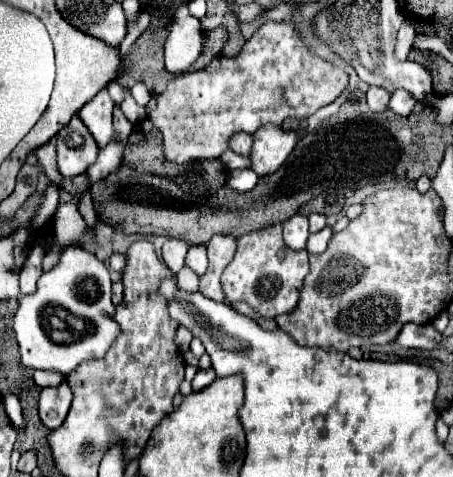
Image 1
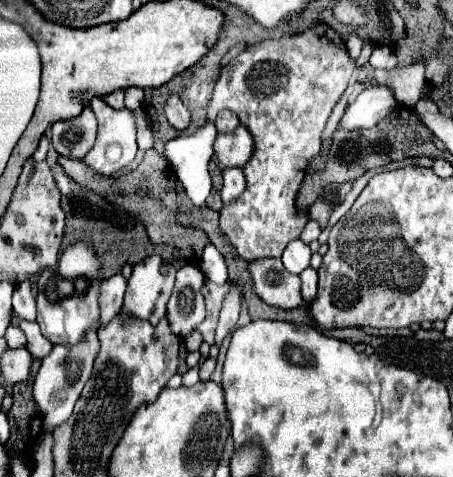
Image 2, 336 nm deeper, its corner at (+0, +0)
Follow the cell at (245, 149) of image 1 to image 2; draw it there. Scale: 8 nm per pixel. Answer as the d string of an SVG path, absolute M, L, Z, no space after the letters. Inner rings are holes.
M222 110L218 116L216 116L216 128L218 132L230 132L238 126L238 116L232 112L232 110Z

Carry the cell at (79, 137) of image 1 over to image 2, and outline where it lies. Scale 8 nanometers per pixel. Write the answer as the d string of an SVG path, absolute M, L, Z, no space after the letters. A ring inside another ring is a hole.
M90 106L82 110L82 116L56 122L52 126L52 146L60 156L80 160L94 146L96 140L96 116Z

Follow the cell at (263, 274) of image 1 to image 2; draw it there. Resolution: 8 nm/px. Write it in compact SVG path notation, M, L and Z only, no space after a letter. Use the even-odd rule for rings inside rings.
M266 258L250 262L250 274L254 278L254 288L258 296L276 308L298 308L302 306L300 276L290 274L282 260Z

